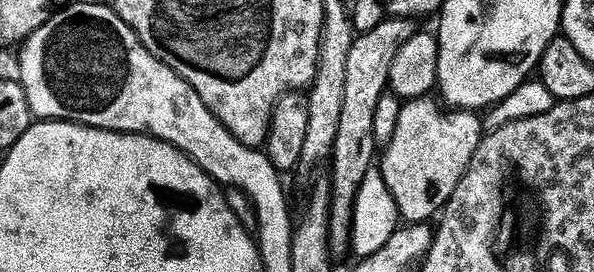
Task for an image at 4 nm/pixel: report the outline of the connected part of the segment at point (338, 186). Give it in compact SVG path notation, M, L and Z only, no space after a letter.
M386 17L381 24L376 26L370 32L358 34L351 45L351 53L347 53L347 77L343 85L343 114L339 116L339 133L335 137L335 145L333 146L333 154L331 156L331 164L333 163L333 179L331 178L331 194L329 196L329 250L334 256L341 255L344 251L348 252L351 247L353 238L353 210L355 209L355 201L357 200L357 188L361 187L363 181L367 177L367 173L374 170L375 156L378 154L379 146L375 141L374 118L375 109L378 108L379 99L383 97L385 92L390 90L389 78L391 77L391 65L395 65L395 57L399 57L399 49L403 49L403 45L407 45L407 41L411 41L413 35L418 34L418 24L412 19L399 19L396 17Z

